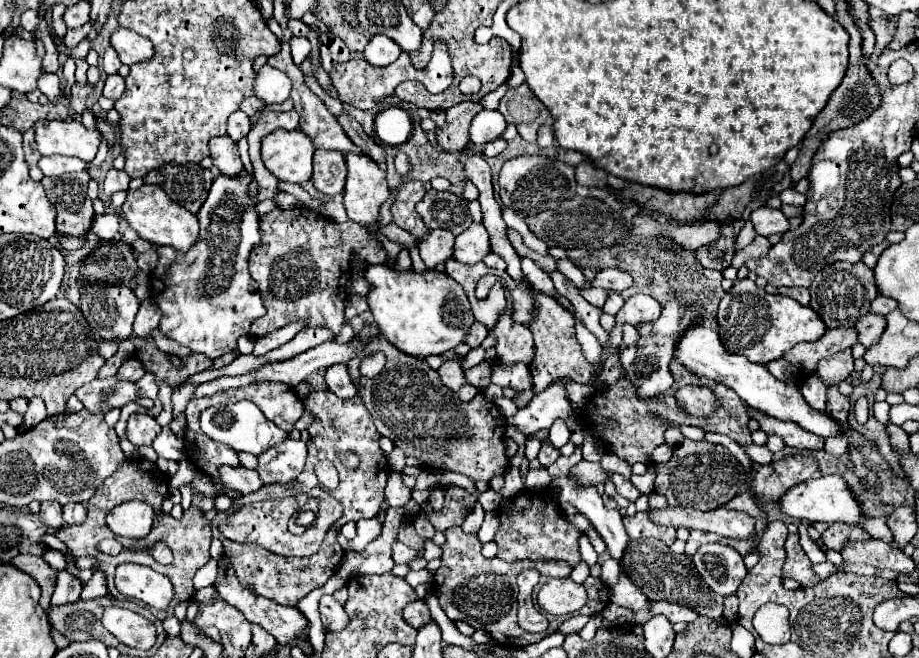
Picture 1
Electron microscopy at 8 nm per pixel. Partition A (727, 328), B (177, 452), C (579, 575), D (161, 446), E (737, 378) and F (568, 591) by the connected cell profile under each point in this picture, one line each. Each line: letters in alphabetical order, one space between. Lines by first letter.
A
B D
C
E
F

